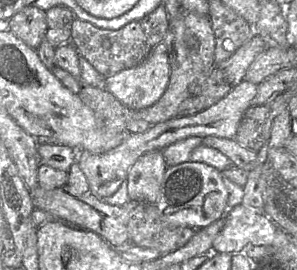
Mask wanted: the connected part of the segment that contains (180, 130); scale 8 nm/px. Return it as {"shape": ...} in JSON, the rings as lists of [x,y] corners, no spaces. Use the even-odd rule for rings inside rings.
{"shape":[[[244,79],[223,99],[204,111],[193,115],[171,118],[155,124],[145,131],[127,134],[118,146],[103,153],[78,151],[77,161],[86,176],[90,192],[99,199],[112,196],[123,181],[127,179],[128,172],[136,160],[152,150],[162,150],[170,144],[193,136],[235,138],[238,125],[245,111],[252,106],[252,101],[257,94],[257,87],[258,84]]]}

